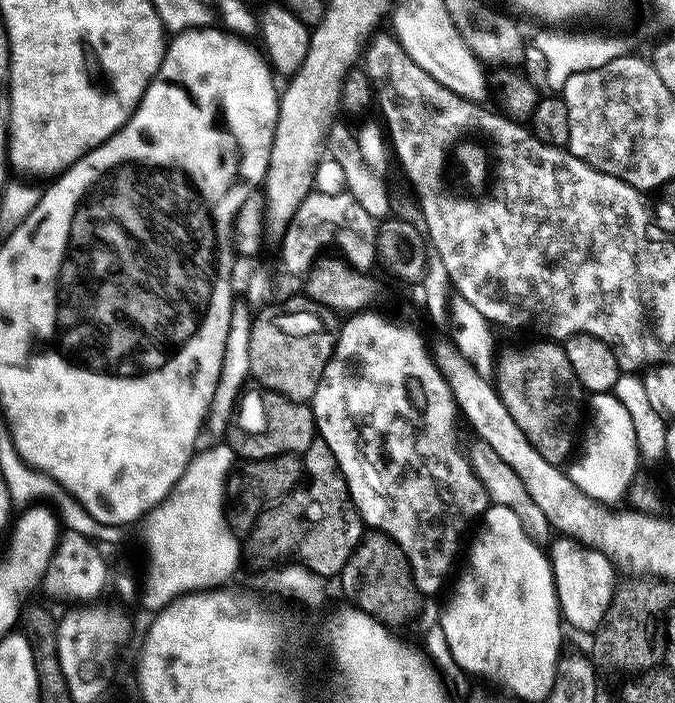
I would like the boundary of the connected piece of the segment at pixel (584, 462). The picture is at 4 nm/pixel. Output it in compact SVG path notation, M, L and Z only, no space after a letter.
M615 391L591 393L590 412L591 408L592 421L589 424L587 421L582 447L579 449L580 457L578 452L571 461L572 468L567 469L567 474L580 492L586 493L592 500L599 500L601 504L612 506L619 496L621 499L627 493L628 486L638 470L634 422L630 422L630 414L618 402Z

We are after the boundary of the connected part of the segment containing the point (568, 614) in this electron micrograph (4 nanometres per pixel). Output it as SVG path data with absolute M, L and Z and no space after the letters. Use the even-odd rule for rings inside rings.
M556 538L550 548L550 563L552 566L552 583L556 585L556 603L560 605L560 614L565 625L577 628L580 632L595 633L596 629L604 623L604 615L612 604L612 595L618 587L616 580L617 569L601 552L579 544L576 540Z

